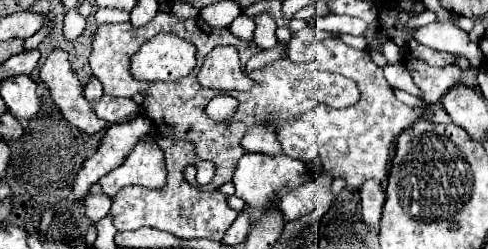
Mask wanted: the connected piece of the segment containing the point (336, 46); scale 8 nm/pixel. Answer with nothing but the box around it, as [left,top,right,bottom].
[275,38,417,195]

